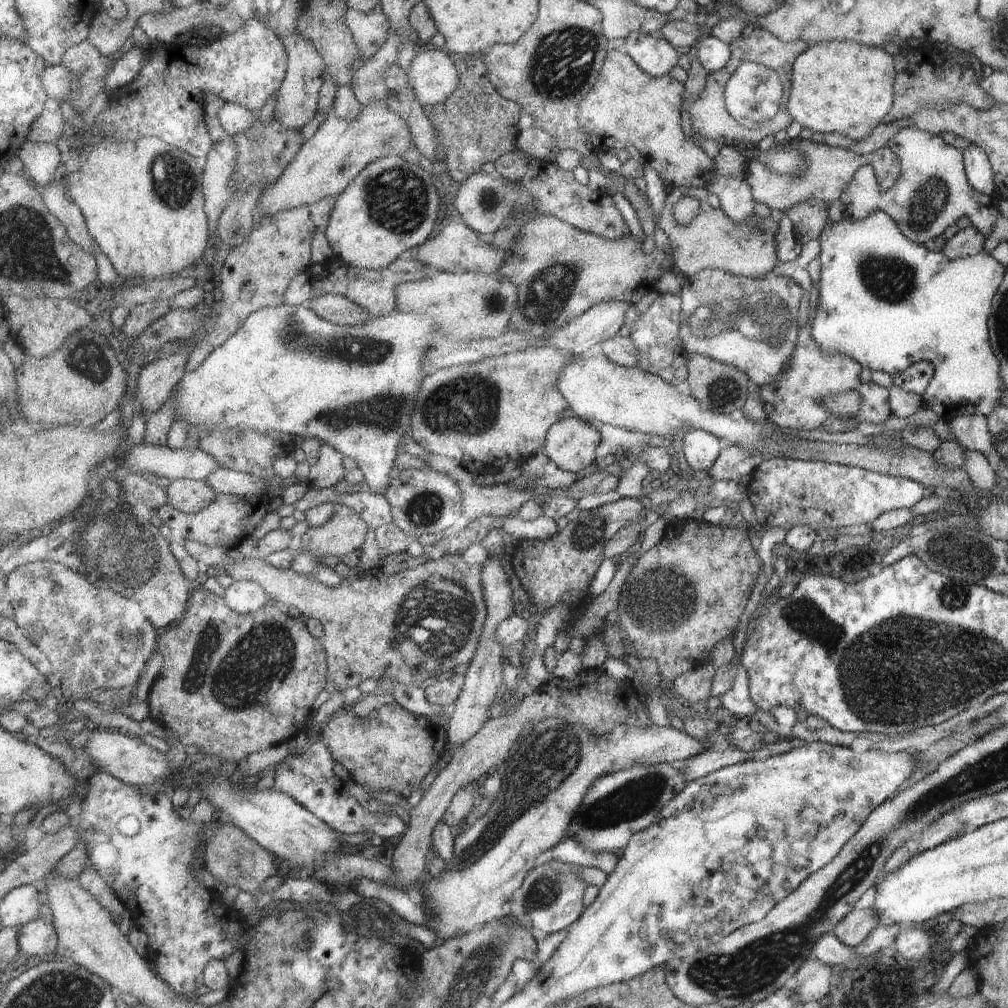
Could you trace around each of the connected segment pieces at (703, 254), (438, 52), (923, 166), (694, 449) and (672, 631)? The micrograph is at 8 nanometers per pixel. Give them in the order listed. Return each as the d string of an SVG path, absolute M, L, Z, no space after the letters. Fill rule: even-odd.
M674 185L668 189L663 209L657 218L658 226L668 235L673 247L675 266L681 274L690 277L705 269L717 269L740 277L758 278L771 272L773 266L779 263L773 254L773 238L777 224L770 218L755 216L754 225L759 232L759 238L747 240L745 226L735 224L735 221L719 209L711 208L706 202L706 195L707 191L704 188ZM685 197L695 198L699 203L698 213L689 226L677 224L675 218L675 206Z
M430 45L418 49L415 62L411 64L409 70L406 70L406 73L408 74L409 86L415 90L417 98L423 106L431 104L436 107L444 103L448 96L451 96L459 88L461 82L461 73L455 64L455 57L445 48L432 48Z
M905 126L895 132L888 140L887 147L899 159L900 169L893 186L881 192L877 188L877 179L874 170L869 164L865 164L856 168L853 173L851 182L847 188L840 193L841 204L845 208L845 216L850 220L861 220L872 212L885 212L893 222L897 225L899 232L915 244L922 245L931 240L931 238L939 238L943 234L943 230L952 225L952 222L958 220L962 216L966 216L970 220L973 228L987 238L990 234L993 222L997 220L999 212L995 203L995 198L975 192L967 182L964 166L962 162L962 154L949 144L945 144L939 135L929 134L925 130L913 128L913 126Z
M690 430L685 436L685 456L692 470L708 470L723 444L712 434L700 430Z
M688 521L687 524L681 528L681 530L669 530L667 534L663 537L663 540L657 545L647 550L639 560L637 564L633 566L631 570L631 576L621 592L621 600L619 600L619 606L617 606L617 613L620 617L619 626L623 630L625 638L629 639L629 642L633 643L634 652L633 655L635 663L639 660L655 660L659 666L660 677L671 680L675 682L679 676L683 676L684 672L691 672L691 669L695 666L707 664L707 659L709 658L710 651L713 651L713 646L720 642L723 638L727 637L727 634L731 634L737 626L737 620L743 612L743 604L751 592L751 586L755 584L757 580L757 575L759 574L759 560L756 556L756 552L753 551L751 544L749 544L749 533L743 530L739 530L736 527L728 526L709 526L709 523L703 521L701 524L699 522Z

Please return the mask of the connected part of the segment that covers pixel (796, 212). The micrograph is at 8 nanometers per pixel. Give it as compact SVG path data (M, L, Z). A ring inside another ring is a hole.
M802 202L791 206L784 211L792 231L801 245L808 240L816 239L825 226L828 218L828 205L821 202Z

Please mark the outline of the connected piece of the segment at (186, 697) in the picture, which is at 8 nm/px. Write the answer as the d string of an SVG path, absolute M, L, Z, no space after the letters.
M196 585L192 590L185 618L166 630L162 630L159 642L161 646L160 652L163 654L163 662L147 696L149 716L153 717L153 720L158 722L159 725L171 728L179 741L184 745L191 744L197 746L199 752L204 756L214 755L224 760L225 763L230 762L233 764L235 762L238 764L240 760L243 760L251 753L259 753L281 742L291 742L299 732L306 730L309 725L308 716L316 711L325 695L328 675L326 648L323 646L322 641L309 632L307 625L303 624L301 620L287 616L285 607L280 603L269 602L261 610L257 610L253 614L247 614L247 616L241 616L241 614L235 612L235 609L230 607L230 604L227 604L223 596L215 595Z

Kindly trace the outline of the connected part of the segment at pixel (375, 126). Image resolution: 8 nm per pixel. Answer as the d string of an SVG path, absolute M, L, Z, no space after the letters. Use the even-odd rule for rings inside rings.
M388 103L364 106L361 116L353 122L330 115L302 146L283 176L261 194L258 205L259 212L262 211L261 219L284 210L311 206L327 197L338 197L369 164L385 156L405 156L414 146L410 124L391 110Z

